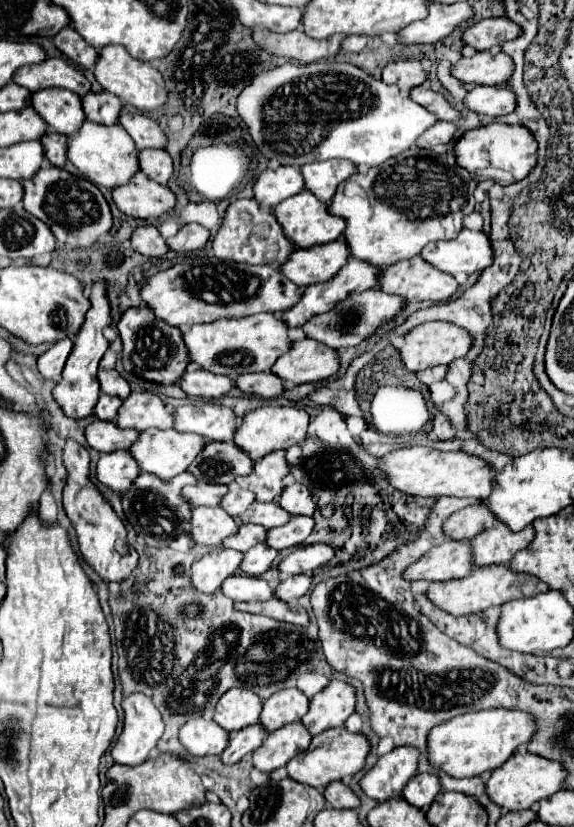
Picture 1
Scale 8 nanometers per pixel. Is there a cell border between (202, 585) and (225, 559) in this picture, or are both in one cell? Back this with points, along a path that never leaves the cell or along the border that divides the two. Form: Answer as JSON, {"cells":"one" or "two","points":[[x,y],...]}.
{"cells":"one","points":[[212,572]]}

